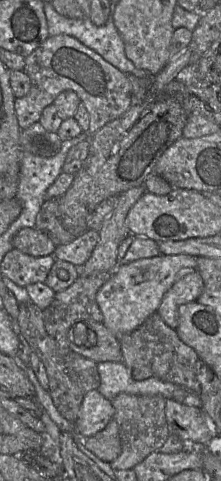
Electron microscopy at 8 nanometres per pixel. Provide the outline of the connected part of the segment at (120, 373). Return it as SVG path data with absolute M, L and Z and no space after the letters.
M104 361L97 363L100 375L98 391L107 399L119 393L135 395L161 395L185 405L201 408L201 400L195 393L186 388L163 381L157 377L136 381L132 378L132 369L121 362Z

